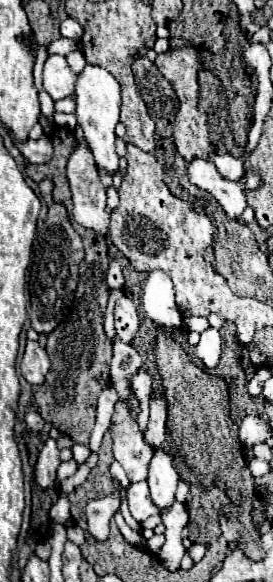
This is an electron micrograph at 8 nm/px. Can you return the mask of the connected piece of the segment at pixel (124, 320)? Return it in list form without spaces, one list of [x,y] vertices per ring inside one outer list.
[[[119,297],[115,303],[115,329],[117,337],[123,343],[133,343],[137,331],[139,331],[139,313],[135,303],[129,297]]]

